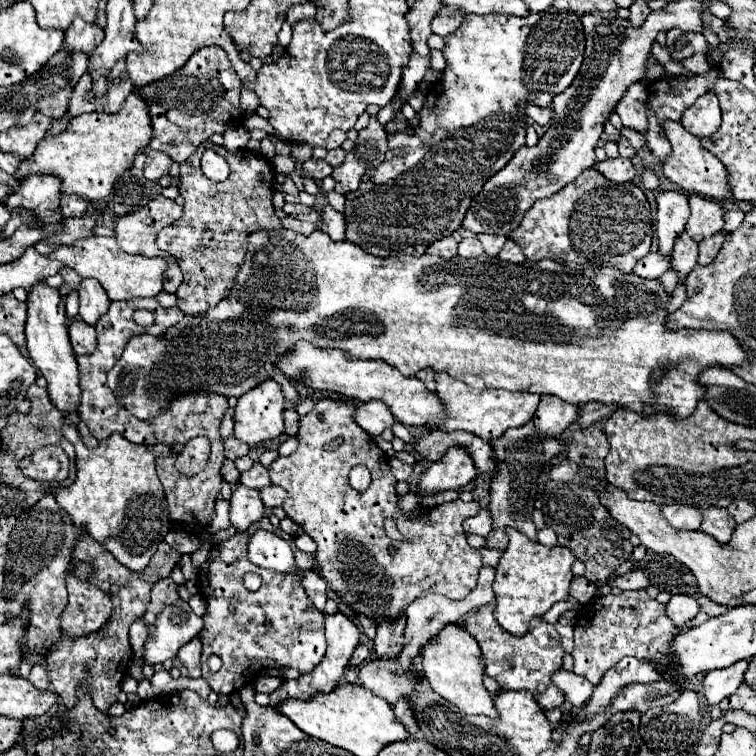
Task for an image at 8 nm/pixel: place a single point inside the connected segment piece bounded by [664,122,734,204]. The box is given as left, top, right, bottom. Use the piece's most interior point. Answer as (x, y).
(699, 172)

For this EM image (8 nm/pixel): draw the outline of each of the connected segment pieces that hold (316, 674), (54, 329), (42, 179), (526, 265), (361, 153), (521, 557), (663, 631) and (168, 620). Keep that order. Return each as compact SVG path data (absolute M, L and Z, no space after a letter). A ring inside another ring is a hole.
M342 612L336 614L326 614L326 640L328 640L328 650L324 660L308 674L300 676L298 680L286 680L278 690L274 690L270 694L270 706L278 706L282 700L286 698L298 698L298 700L308 700L312 698L316 692L330 692L334 686L338 686L344 668L348 666L348 660L352 656L352 652L356 650L358 642L360 642L360 630L358 626Z
M44 280L28 290L28 320L26 320L26 346L34 366L48 380L48 394L56 408L62 412L76 412L80 402L78 364L68 340L68 316L64 312L64 300L58 288L48 286Z
M30 174L28 178L24 178L20 192L8 196L8 200L6 200L6 206L12 210L12 220L4 226L2 236L10 236L14 232L14 228L18 228L22 224L20 216L14 214L20 208L32 210L42 224L62 218L56 212L60 208L60 186L62 186L62 180L58 176L50 176L50 174L42 174L42 176Z
M258 230L248 236L246 262L238 268L230 296L220 300L216 306L210 306L204 314L198 314L198 316L186 314L178 324L174 324L160 336L152 336L152 334L132 336L128 340L126 348L122 350L122 356L118 358L114 368L108 372L108 386L116 394L118 402L122 402L126 408L130 408L128 402L132 400L132 414L136 418L148 420L148 418L156 418L158 414L162 414L178 396L190 394L190 392L192 394L216 392L226 398L230 398L230 396L240 398L242 394L250 392L250 388L256 388L258 384L262 384L266 380L272 380L272 372L278 370L276 364L278 364L280 356L284 352L290 352L290 348L298 340L306 340L318 348L338 348L352 360L354 358L358 358L358 360L360 358L362 360L370 360L370 358L386 360L388 364L398 368L400 374L404 374L404 376L416 376L424 368L434 368L436 372L448 372L452 378L458 378L474 388L488 386L488 388L504 388L504 390L526 390L526 392L536 392L536 394L552 394L552 396L562 398L568 404L602 402L602 404L616 404L616 406L630 408L644 418L650 418L652 414L658 414L658 412L666 412L674 420L686 420L694 412L696 404L706 400L706 386L700 384L698 376L704 370L714 368L714 366L734 368L734 366L750 364L750 356L744 352L740 340L736 340L730 332L666 328L666 318L670 314L666 310L666 306L668 306L670 298L672 296L666 294L660 280L646 280L632 272L630 274L618 272L616 268L578 268L578 266L566 266L562 262L548 260L548 258L538 260L538 262L526 260L526 262L514 266L514 264L500 262L498 258L490 258L486 254L480 258L474 258L474 260L462 260L460 256L454 256L452 260L442 260L442 258L436 258L430 254L380 258L380 256L372 256L372 254L364 252L358 244L352 244L348 240L332 242L330 236L324 234L322 230L316 230L310 236L302 236L292 230L272 230L272 232ZM656 370L660 370L660 376L654 380L652 376ZM646 408L650 408L652 412L650 414L644 412Z
M376 116L370 118L370 124L358 132L356 144L346 154L344 164L334 168L334 172L332 172L332 176L336 180L336 190L340 194L356 190L360 186L362 176L370 168L376 168L378 164L382 164L384 154L388 150L386 138L388 138L388 134L386 134L384 126L378 122L378 118Z
M508 528L508 536L510 536L510 544L498 562L496 578L492 584L498 602L494 616L506 632L514 636L524 636L534 616L542 616L556 602L568 598L570 582L574 578L572 564L578 558L566 546L548 548L540 542L530 540L526 534L514 528Z
M646 590L606 594L590 602L574 626L574 672L598 684L606 670L610 670L620 658L636 656L658 664L668 664L670 640L678 628L666 616L666 606L650 598Z
M182 598L166 606L156 622L148 626L148 642L146 642L146 660L150 664L162 664L168 658L176 658L178 650L196 638L204 628L204 620L192 612L188 602Z

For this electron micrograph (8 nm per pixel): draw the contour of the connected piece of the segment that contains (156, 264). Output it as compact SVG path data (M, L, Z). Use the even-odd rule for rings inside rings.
M100 236L78 240L72 246L60 246L50 256L76 270L82 278L96 278L104 286L110 300L156 298L162 292L162 276L168 268L168 262L164 258L149 258L122 252L114 238L100 238Z

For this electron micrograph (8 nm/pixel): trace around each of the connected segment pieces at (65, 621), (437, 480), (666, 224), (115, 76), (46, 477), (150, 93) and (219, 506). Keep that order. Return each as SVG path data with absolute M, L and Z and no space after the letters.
M72 570L66 572L68 604L60 616L60 628L68 636L86 636L100 630L112 610L110 596L94 584L76 580Z
M450 448L440 462L430 464L416 486L416 496L422 498L426 494L438 494L446 490L460 490L476 476L476 466L466 450Z
M662 190L656 202L658 202L658 216L656 216L658 250L662 254L670 254L674 240L686 226L686 216L690 214L688 196L674 190Z
M118 60L118 64L110 70L108 78L108 110L110 112L120 112L126 96L134 90L134 84L128 78L126 72L126 60Z
M46 446L36 450L30 458L20 462L20 470L28 478L38 478L42 482L60 482L68 478L68 456L58 446Z
M206 46L194 52L174 74L138 88L150 106L154 128L150 148L166 152L174 162L182 164L212 134L224 134L230 126L240 126L244 122L244 114L240 112L240 86L240 78L226 52L218 46Z
M216 500L216 516L212 520L212 524L208 526L208 532L218 532L222 528L228 528L232 526L230 524L230 514L228 514L228 508L230 508L230 502L228 500Z

